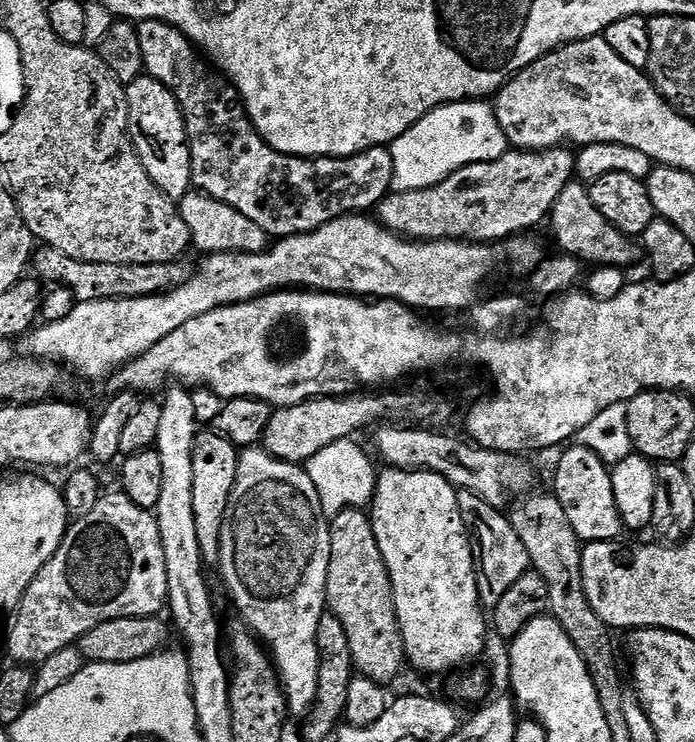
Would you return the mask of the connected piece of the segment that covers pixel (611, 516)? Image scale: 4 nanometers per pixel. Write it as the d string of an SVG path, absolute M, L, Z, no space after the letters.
M591 446L572 447L563 449L564 457L556 468L555 495L559 496L561 502L568 507L570 522L581 541L621 539L623 532L620 531L625 531L626 525L616 505L609 465Z

